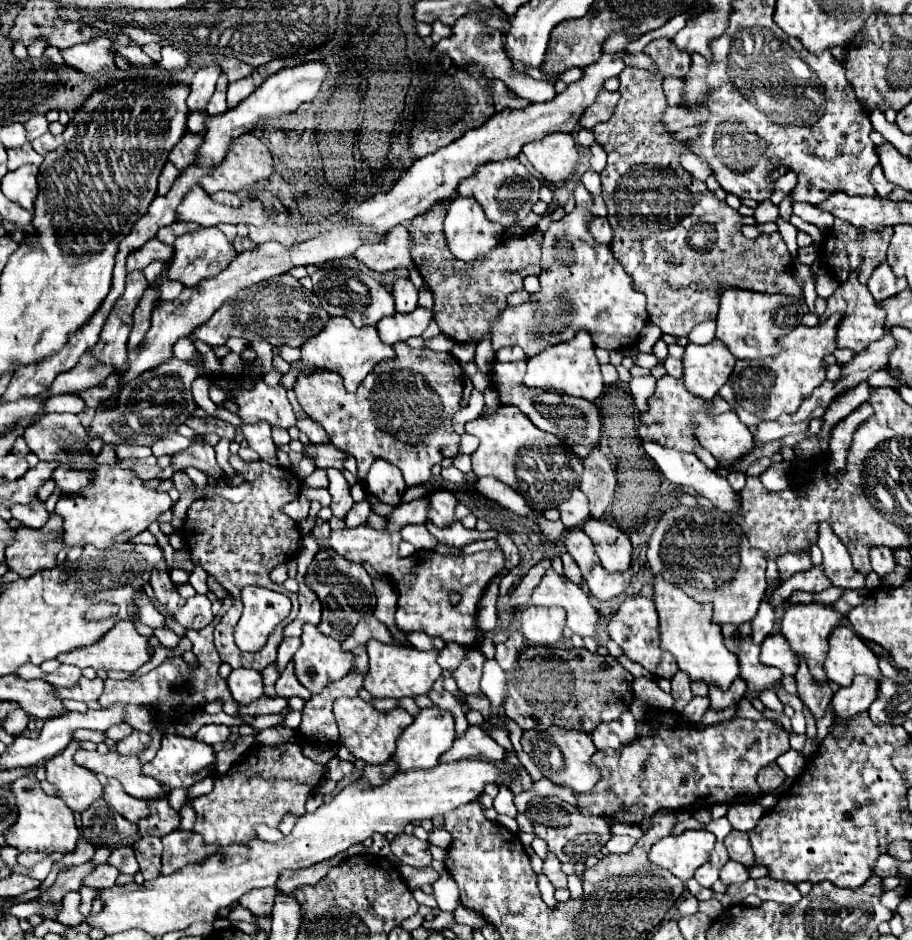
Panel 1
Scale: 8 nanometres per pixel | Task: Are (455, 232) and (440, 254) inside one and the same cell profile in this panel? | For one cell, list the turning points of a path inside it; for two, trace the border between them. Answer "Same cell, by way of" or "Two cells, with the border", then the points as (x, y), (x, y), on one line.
Two cells, with the border (447, 206), (444, 233), (450, 251), (458, 259), (465, 262), (475, 262), (475, 260), (487, 256), (503, 239)

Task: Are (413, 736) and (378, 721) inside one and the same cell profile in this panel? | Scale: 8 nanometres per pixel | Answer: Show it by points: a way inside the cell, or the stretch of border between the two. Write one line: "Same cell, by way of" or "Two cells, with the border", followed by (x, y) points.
Two cells, with the border (391, 760), (391, 758), (395, 755), (398, 739), (406, 730), (406, 727), (409, 727), (414, 722), (415, 718)

